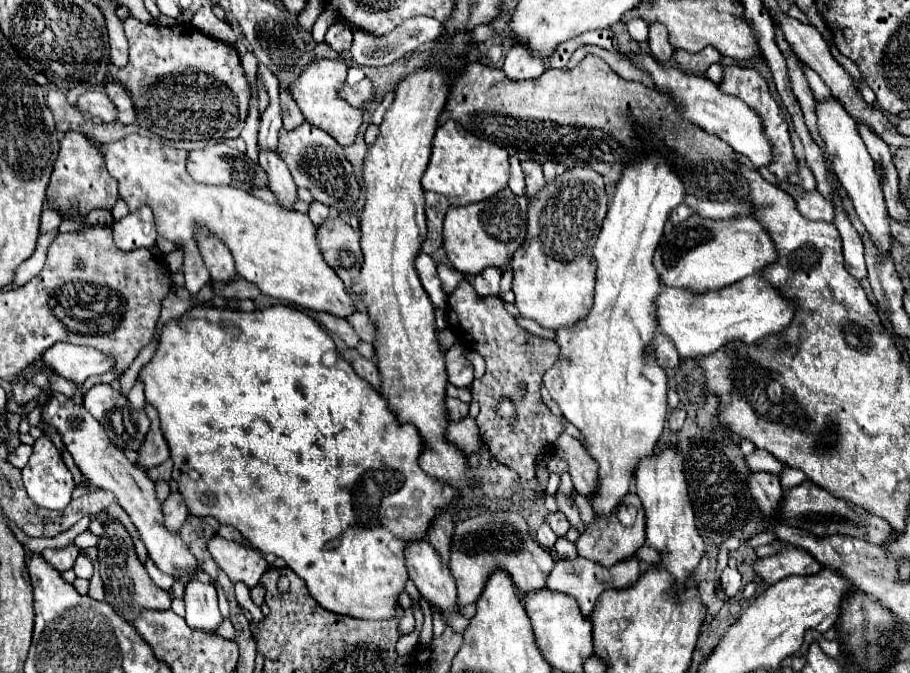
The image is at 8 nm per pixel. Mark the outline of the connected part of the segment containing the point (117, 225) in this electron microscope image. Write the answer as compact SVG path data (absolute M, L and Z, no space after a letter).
M141 207L141 211L129 213L125 219L115 221L111 225L113 241L121 251L135 251L135 249L151 249L155 243L155 223L153 213L149 207Z

